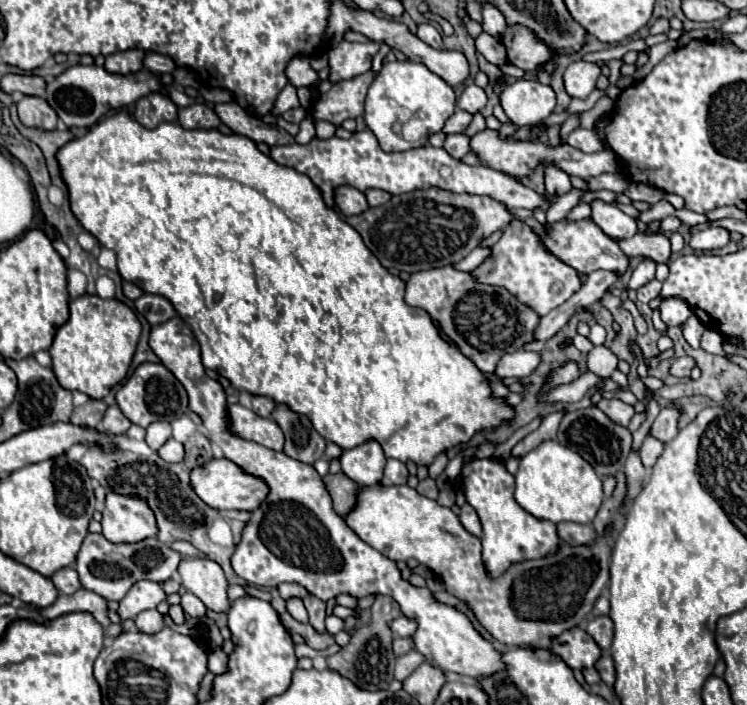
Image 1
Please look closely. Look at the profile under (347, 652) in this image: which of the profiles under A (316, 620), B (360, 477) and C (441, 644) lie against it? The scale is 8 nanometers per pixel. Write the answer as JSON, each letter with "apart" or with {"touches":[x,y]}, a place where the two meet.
{"A":"apart","B":"apart","C":{"touches":[393,601]}}

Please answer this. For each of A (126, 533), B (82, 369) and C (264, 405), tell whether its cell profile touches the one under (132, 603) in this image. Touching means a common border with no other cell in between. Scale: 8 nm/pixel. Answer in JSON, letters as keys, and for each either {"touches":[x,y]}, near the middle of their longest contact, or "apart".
{"A":"apart","B":"apart","C":"apart"}

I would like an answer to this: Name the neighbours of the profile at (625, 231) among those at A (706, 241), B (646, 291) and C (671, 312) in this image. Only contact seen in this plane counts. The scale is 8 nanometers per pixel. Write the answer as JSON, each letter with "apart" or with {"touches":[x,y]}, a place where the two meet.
{"A":"apart","B":"apart","C":"apart"}

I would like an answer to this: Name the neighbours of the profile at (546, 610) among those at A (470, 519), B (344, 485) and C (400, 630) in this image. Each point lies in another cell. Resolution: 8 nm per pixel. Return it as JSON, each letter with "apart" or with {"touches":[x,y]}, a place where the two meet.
{"A":{"touches":[466,529]},"B":{"touches":[353,502]},"C":"apart"}

